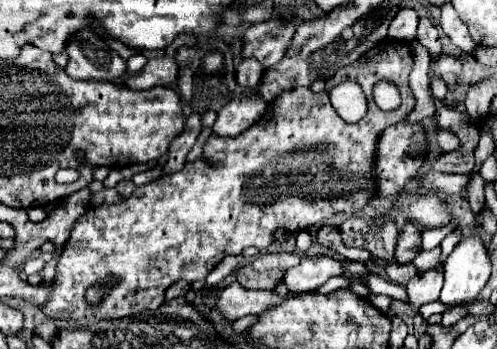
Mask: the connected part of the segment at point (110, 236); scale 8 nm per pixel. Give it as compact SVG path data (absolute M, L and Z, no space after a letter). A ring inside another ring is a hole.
M395 41L395 45L375 45L369 49L369 53L365 53L365 57L361 57L361 61L345 67L345 75L333 77L331 85L327 85L323 91L313 93L309 87L285 91L281 97L277 97L277 101L273 101L273 105L267 105L267 111L255 125L237 137L221 137L211 133L203 147L205 157L187 161L181 171L149 181L147 185L137 187L129 197L121 197L117 189L101 189L91 193L87 213L77 219L77 225L73 225L73 233L63 247L55 271L53 291L43 307L43 313L55 321L95 325L99 321L121 319L133 313L139 315L143 311L155 311L165 301L165 291L171 283L201 281L223 257L241 255L241 251L251 245L259 251L265 251L271 245L271 235L277 227L297 233L339 213L357 215L377 197L373 161L381 131L403 121L415 107L415 97L411 101L411 89L407 83L411 69L411 45L401 45L399 41ZM343 79L355 79L363 87L369 103L367 115L357 123L345 123L329 103L329 89ZM379 79L391 79L399 87L403 99L399 109L385 113L375 105L373 85ZM207 159L223 161L225 165L215 169L207 165ZM109 277L117 277L121 283L115 285L99 305L89 305L85 301L85 291L91 287L91 283L101 283Z

